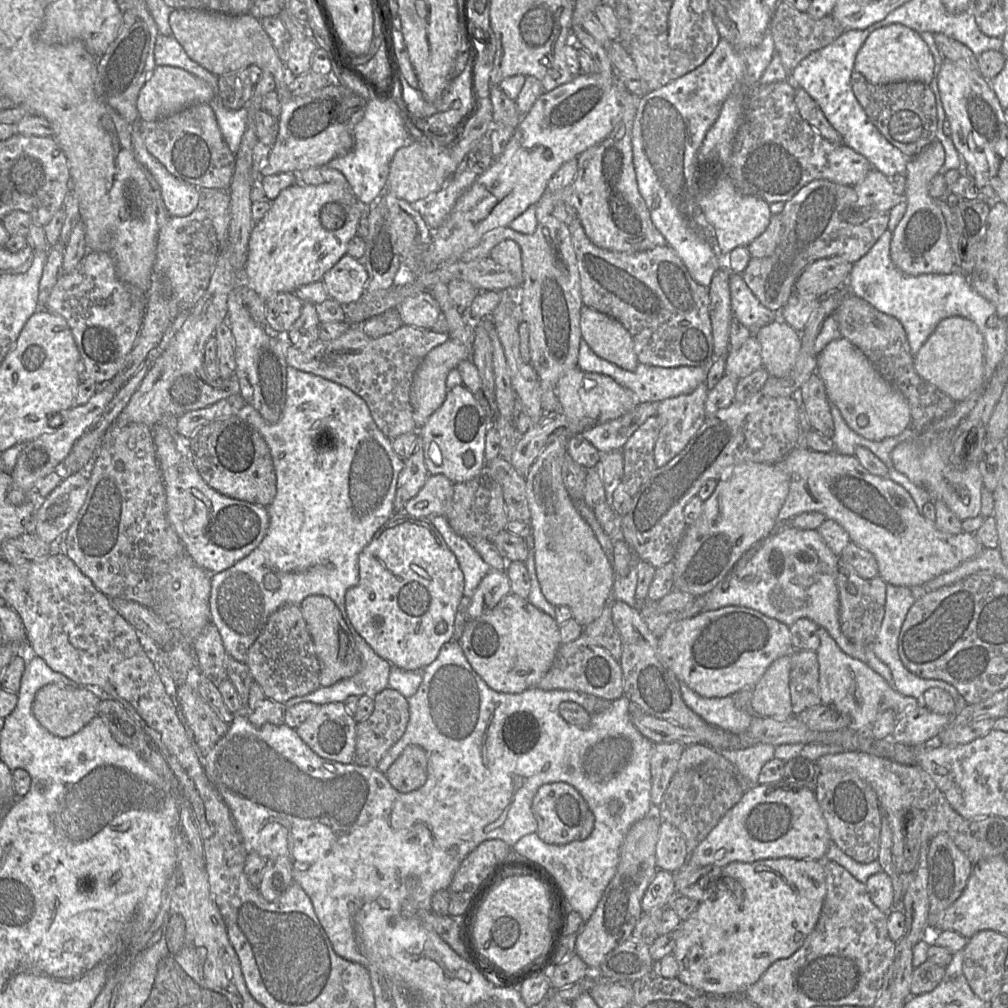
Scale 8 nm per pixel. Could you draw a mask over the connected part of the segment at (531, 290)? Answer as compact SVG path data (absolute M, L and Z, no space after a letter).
M551 214L544 218L531 234L522 234L508 227L495 228L487 232L480 242L475 247L467 250L459 260L470 262L489 257L491 250L505 240L516 242L521 249L523 280L517 297L522 312L522 320L526 321L529 327L530 363L541 382L556 387L559 378L566 371L578 366L579 347L582 339L580 314L583 303L580 276L568 225Z

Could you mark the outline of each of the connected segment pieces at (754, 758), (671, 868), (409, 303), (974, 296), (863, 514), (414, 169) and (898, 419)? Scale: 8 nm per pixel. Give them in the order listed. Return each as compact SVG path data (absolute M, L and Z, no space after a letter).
M757 744L747 748L718 750L735 768L737 773L751 785L759 785L758 778L762 767L774 758L775 747L770 744Z
M662 821L656 844L656 865L658 870L675 873L684 866L690 853L682 832L674 825Z
M420 293L403 300L397 307L403 325L431 329L442 318L438 303L430 293Z
M886 230L868 253L853 264L845 291L864 299L879 312L896 318L906 332L913 356L916 356L941 320L960 316L972 321L983 336L984 379L987 383L1007 350L1006 319L997 316L995 306L979 295L971 287L968 276L960 271L919 276L902 273L890 257L892 234Z
M795 447L776 464L790 479L789 492L778 513L778 522L790 523L794 517L807 512L819 512L826 519L834 520L845 529L852 543L874 555L879 568L878 576L887 584L918 588L985 549L973 533L948 534L940 531L935 522L926 519L918 511L913 499L902 486L888 477L870 474L854 455L841 455L835 451L820 453Z
M490 98L481 100L479 110L462 127L448 145L434 145L431 142L410 142L400 148L390 163L386 192L396 198L414 203L440 191L456 173L466 168L466 157L474 143L484 135L489 136L493 127L493 106Z
M840 337L829 342L817 355L816 373L824 383L826 395L836 406L849 428L870 441L882 441L895 437L910 427L910 408L903 394L887 382L872 365L869 359L850 341Z

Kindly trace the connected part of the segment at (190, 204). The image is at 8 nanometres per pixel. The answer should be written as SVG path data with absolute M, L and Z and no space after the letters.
M138 123L132 128L135 157L153 175L161 189L161 196L171 216L187 216L198 207L200 189L173 176L146 149Z

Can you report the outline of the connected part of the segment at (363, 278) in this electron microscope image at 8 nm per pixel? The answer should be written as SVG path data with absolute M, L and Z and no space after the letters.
M344 255L322 277L329 298L343 306L356 302L363 295L368 275L361 261Z

